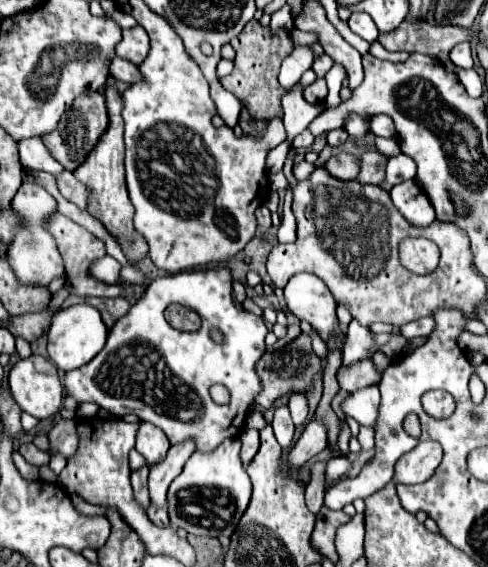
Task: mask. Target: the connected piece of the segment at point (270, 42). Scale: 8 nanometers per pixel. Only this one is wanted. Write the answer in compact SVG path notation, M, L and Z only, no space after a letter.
M251 19L251 23L245 27L245 31L241 31L241 35L237 35L237 39L231 41L231 45L237 55L233 59L231 75L223 77L221 85L227 91L231 91L233 95L237 95L241 101L247 103L247 109L255 121L269 121L273 117L283 117L281 97L289 89L279 85L277 75L279 75L281 61L293 49L293 41L291 41L289 31L285 31L285 29L273 31L271 27L263 27L257 19Z

